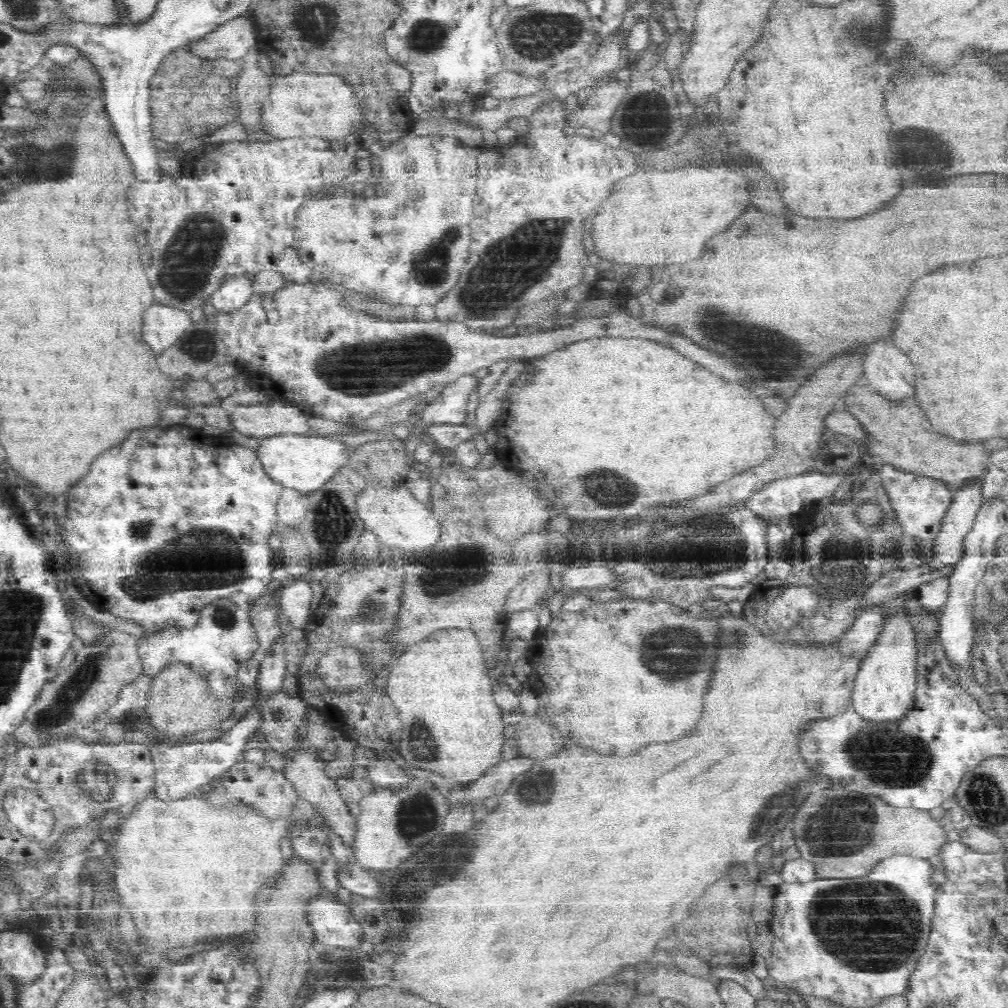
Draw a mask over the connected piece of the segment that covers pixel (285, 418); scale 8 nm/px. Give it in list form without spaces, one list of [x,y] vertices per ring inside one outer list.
[[[272,401],[270,403],[255,403],[252,405],[238,404],[231,414],[228,414],[231,428],[239,435],[252,437],[266,437],[272,434],[290,432],[294,434],[309,434],[312,431],[309,425],[309,415],[296,405],[285,401]]]

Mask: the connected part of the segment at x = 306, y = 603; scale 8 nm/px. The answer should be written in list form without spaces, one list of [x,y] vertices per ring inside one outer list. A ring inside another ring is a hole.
[[[307,577],[286,582],[278,606],[290,621],[293,629],[302,631],[307,626],[313,603],[316,603],[312,596],[313,591]]]

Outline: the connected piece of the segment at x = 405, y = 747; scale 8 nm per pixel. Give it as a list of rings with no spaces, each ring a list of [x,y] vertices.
[[[444,628],[436,634],[432,634],[430,638],[422,640],[420,644],[416,646],[410,646],[396,662],[392,662],[394,666],[390,668],[390,676],[387,680],[386,693],[391,701],[396,705],[399,710],[401,718],[401,740],[398,744],[397,752],[404,757],[407,765],[411,765],[415,768],[422,769],[423,771],[436,772],[442,778],[449,780],[454,786],[469,785],[475,780],[478,780],[485,772],[488,772],[494,765],[498,765],[502,761],[502,749],[504,748],[504,730],[507,726],[504,723],[504,717],[506,714],[498,706],[498,703],[493,699],[492,683],[488,676],[486,662],[484,660],[486,653],[482,654],[482,648],[478,646],[478,640],[476,640],[476,634],[470,632],[464,628]]]

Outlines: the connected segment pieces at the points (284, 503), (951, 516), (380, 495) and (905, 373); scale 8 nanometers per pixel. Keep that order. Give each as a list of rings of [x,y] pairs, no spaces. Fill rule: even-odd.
[[[283,487],[275,507],[278,512],[278,520],[282,520],[284,524],[291,527],[297,527],[309,509],[309,493]]]
[[[984,468],[980,474],[968,478],[962,482],[962,486],[954,490],[955,497],[946,513],[942,528],[935,538],[934,556],[931,560],[933,566],[944,566],[950,562],[956,562],[963,557],[963,540],[964,537],[972,530],[977,512],[980,510],[985,498],[983,495],[985,474],[987,469]]]
[[[367,483],[356,492],[354,504],[366,530],[376,534],[378,540],[384,544],[400,546],[410,552],[416,552],[430,548],[440,536],[438,519],[431,511],[431,507],[428,503],[419,502],[407,487],[384,488],[375,483]]]
[[[876,340],[866,348],[864,372],[868,382],[888,398],[914,396],[912,364],[892,340]]]

